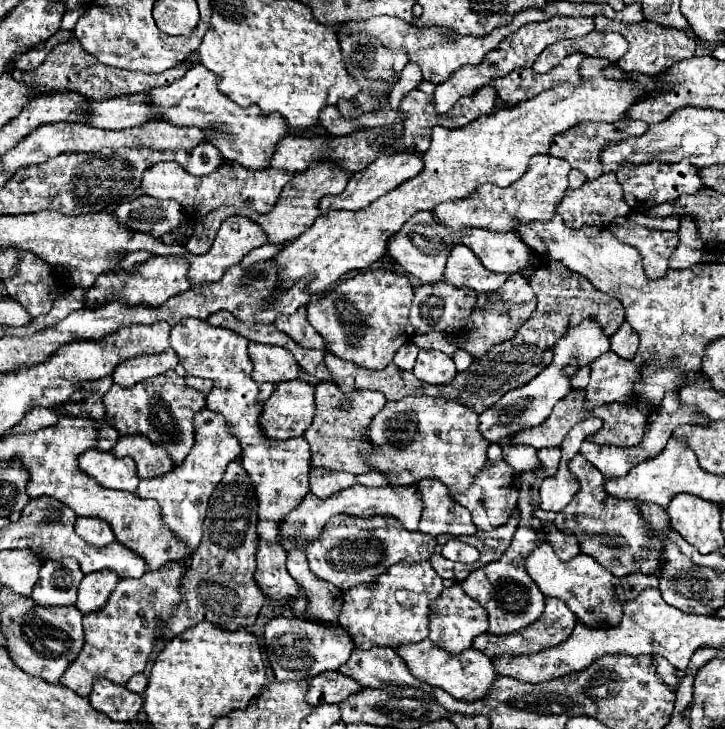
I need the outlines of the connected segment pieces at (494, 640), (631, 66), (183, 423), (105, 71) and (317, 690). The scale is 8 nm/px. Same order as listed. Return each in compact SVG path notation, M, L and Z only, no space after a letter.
M547 598L545 602L545 612L541 614L539 620L535 620L531 626L515 632L515 634L507 634L507 636L493 636L493 634L481 634L475 638L473 646L481 652L485 652L489 658L495 656L521 656L521 654L535 654L541 650L547 650L551 646L557 646L561 642L565 642L569 638L569 634L575 628L575 614L571 614L571 610L567 610L567 606L563 606L563 602L555 600L555 598Z
M595 16L593 20L595 20L595 30L599 30L599 32L619 32L627 38L629 52L617 62L617 66L625 72L633 70L633 72L655 76L655 74L667 70L669 66L695 56L697 44L691 38L687 38L685 34L681 34L681 30L663 28L663 26L659 26L655 22L647 22L647 20L643 20L639 24L623 24L623 22L617 22L617 20L609 20L605 16Z
M167 370L155 378L147 378L131 388L121 388L117 384L103 398L107 422L119 432L119 436L141 434L147 436L153 444L163 446L171 460L173 468L181 466L187 454L195 444L193 416L205 408L205 396L185 384L185 380L175 372Z
M73 36L67 42L57 44L47 54L45 62L39 68L35 68L31 72L13 70L13 78L21 80L21 82L25 80L25 82L35 84L37 88L47 88L47 90L55 90L55 92L71 90L71 92L79 92L85 98L111 98L111 96L125 96L125 94L139 94L139 92L143 92L147 88L153 88L153 86L171 84L175 78L183 76L187 66L189 66L189 62L179 64L179 66L175 66L171 70L165 70L163 74L143 74L143 72L131 72L131 70L105 66L93 54L83 50L79 40Z
M339 670L323 672L315 678L309 678L307 682L309 682L307 702L311 702L313 706L339 704L339 702L347 700L351 694L357 694L359 690L363 690L363 686L359 682L341 674Z

